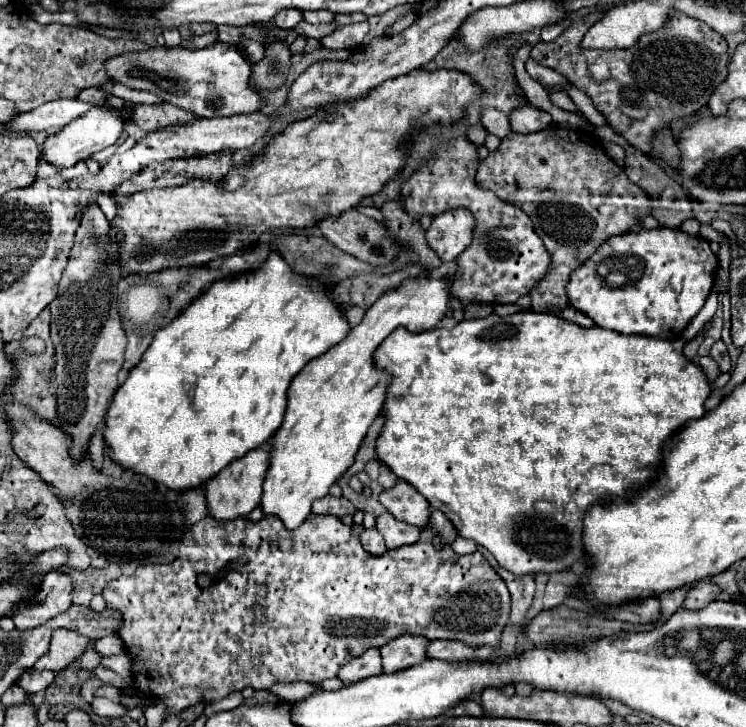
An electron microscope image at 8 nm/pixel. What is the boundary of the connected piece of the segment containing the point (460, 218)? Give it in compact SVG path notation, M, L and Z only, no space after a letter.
M455 209L437 215L425 231L427 245L441 261L455 261L471 243L473 219L469 211Z

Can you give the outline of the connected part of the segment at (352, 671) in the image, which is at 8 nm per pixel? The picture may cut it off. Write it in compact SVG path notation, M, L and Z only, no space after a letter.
M369 649L367 653L363 653L361 657L349 661L347 665L343 665L339 671L337 671L337 677L347 685L347 683L353 683L353 681L359 681L367 675L379 675L383 673L381 669L381 659L379 659L379 649Z

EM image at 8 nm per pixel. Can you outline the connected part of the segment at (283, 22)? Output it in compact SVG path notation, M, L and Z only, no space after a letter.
M281 11L279 15L275 15L273 23L279 29L293 29L301 19L301 11Z

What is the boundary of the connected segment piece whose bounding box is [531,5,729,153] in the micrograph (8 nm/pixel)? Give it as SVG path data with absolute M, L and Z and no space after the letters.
M611 5L586 9L572 14L569 29L555 41L539 41L531 57L579 87L603 113L605 121L617 135L623 135L631 145L649 153L653 133L671 119L681 119L697 113L707 105L707 99L727 77L727 43L723 35L713 31L699 19L673 11L667 23L647 35L641 35L635 47L629 49L583 49L581 39L588 29Z

